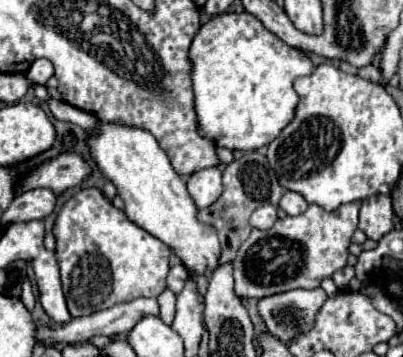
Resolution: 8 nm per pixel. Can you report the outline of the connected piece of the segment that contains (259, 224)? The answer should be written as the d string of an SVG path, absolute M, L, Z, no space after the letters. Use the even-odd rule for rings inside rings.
M263 204L261 208L257 208L253 214L251 214L251 226L253 228L259 228L259 230L267 230L275 224L277 220L277 206L273 204Z

